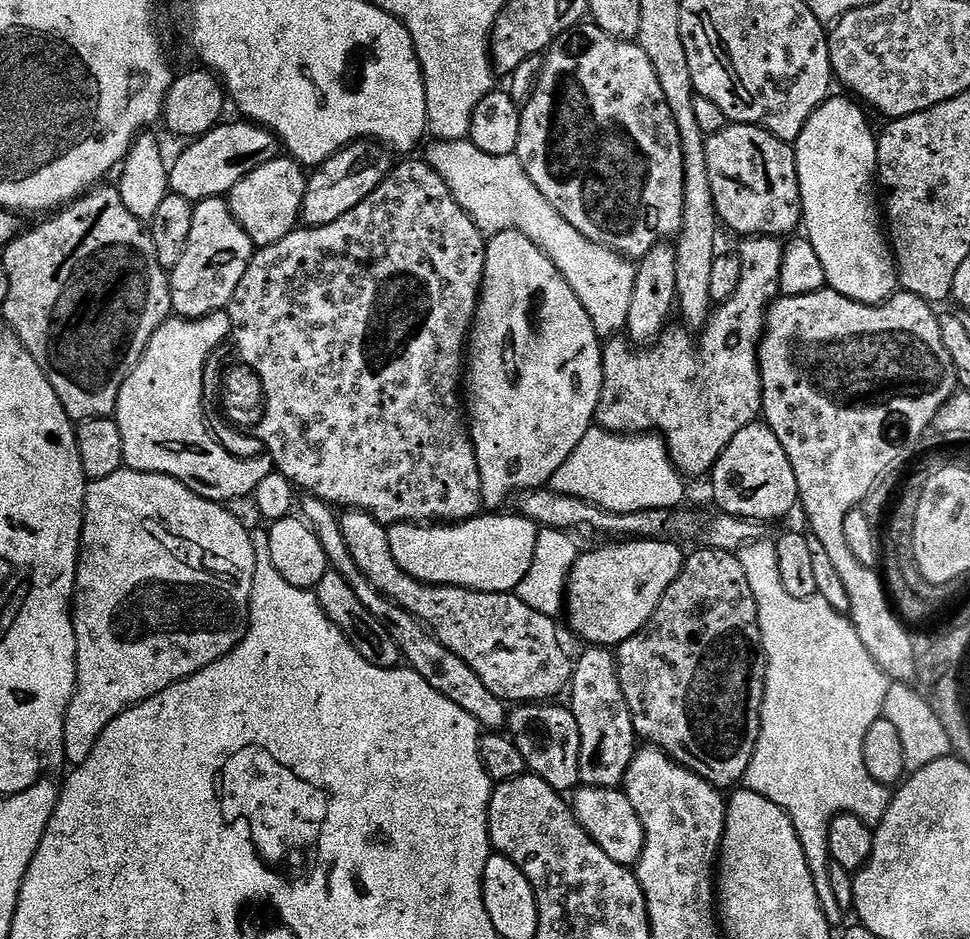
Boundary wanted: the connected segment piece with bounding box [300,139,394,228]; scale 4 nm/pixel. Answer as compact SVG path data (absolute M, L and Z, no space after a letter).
M356 140L346 145L341 152L336 152L325 164L315 169L316 173L308 176L306 194L302 198L300 220L309 228L328 226L342 214L354 210L358 202L366 202L380 183L392 173L394 167L393 153L385 145L375 140Z

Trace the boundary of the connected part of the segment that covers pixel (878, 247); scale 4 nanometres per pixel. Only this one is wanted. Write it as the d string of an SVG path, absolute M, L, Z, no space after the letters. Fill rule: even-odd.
M835 96L825 100L823 106L814 110L802 134L794 142L796 169L804 207L802 228L814 246L814 251L818 253L822 270L826 270L827 287L846 298L854 298L854 302L881 304L897 291L898 277L896 257L892 254L892 246L882 223L882 208L878 203L878 136L875 131L872 133L872 128L868 125L869 113L855 99L843 100L842 97Z

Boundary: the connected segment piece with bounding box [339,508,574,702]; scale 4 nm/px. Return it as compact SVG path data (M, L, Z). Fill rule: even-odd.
M349 508L339 513L340 529L344 531L346 538L346 550L350 550L350 558L354 558L354 562L358 566L358 570L365 576L379 592L388 600L392 600L396 604L400 604L410 614L414 614L417 620L423 622L428 631L438 638L438 642L442 642L442 646L446 646L446 650L454 650L454 654L458 654L458 658L462 658L466 662L466 666L470 666L470 670L474 670L474 674L478 674L478 678L482 678L482 682L486 682L486 686L490 689L490 694L498 694L498 698L505 702L548 702L551 696L556 696L560 691L569 687L572 678L573 661L568 661L568 656L564 653L564 648L560 645L560 636L556 633L557 621L553 617L546 614L538 614L538 610L534 610L530 606L526 606L526 602L522 602L520 597L511 592L475 592L469 588L455 588L454 586L446 586L445 584L423 584L421 580L416 580L410 574L406 574L398 566L398 562L392 557L390 550L390 538L388 537L388 528L378 523L370 514L366 514L360 508Z

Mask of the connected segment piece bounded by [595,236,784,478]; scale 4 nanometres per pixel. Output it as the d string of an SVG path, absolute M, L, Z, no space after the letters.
M754 236L747 241L748 256L743 257L742 282L738 282L738 290L729 298L726 303L719 305L709 316L707 324L704 325L700 336L700 349L696 349L696 344L692 341L693 333L687 327L679 326L673 328L668 326L659 336L656 337L651 346L637 346L628 338L612 338L603 345L602 351L602 390L600 391L600 401L596 407L595 423L606 429L608 432L619 432L621 434L656 434L662 437L668 445L668 456L672 459L672 465L680 471L680 475L685 478L691 476L707 477L712 471L712 467L718 462L718 458L730 446L734 434L738 430L746 430L746 426L757 423L761 419L764 411L764 399L762 398L762 378L760 377L760 337L764 335L764 317L768 314L768 306L773 300L780 296L780 279L782 278L782 250L784 244L774 236Z

